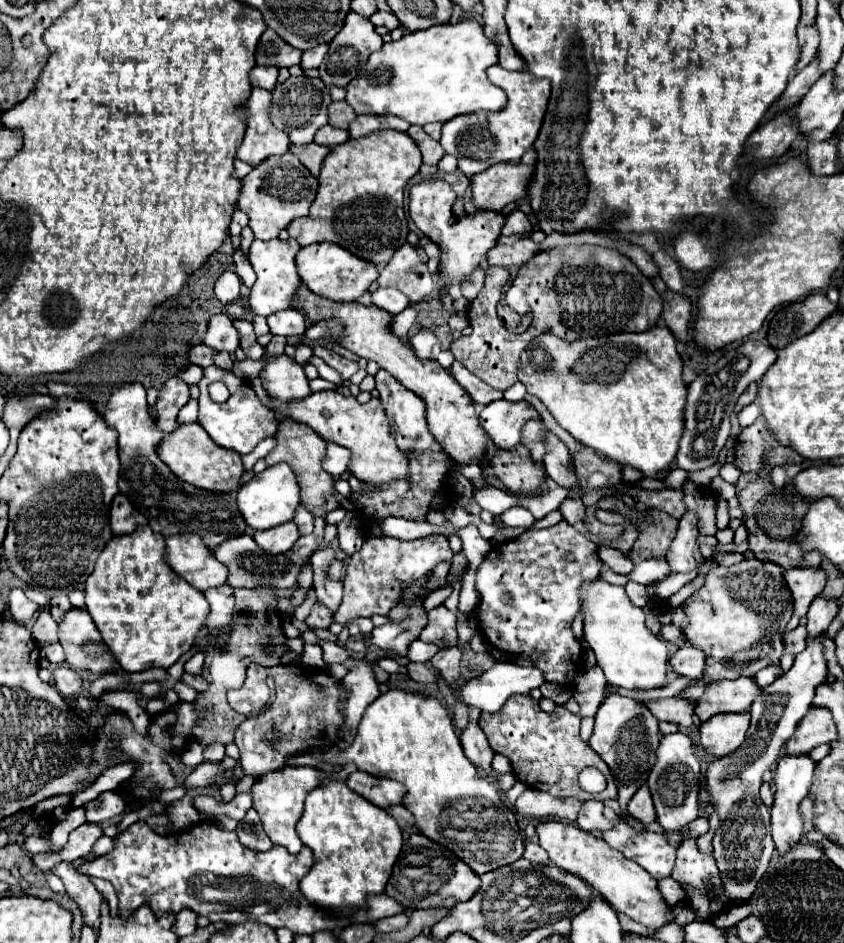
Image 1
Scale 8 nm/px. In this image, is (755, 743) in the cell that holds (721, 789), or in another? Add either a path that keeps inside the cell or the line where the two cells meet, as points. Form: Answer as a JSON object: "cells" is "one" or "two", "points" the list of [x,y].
{"cells":"one","points":[[712,783]]}

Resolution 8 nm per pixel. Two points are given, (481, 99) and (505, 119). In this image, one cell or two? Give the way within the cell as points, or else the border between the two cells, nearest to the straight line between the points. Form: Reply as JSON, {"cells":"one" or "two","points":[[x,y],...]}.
{"cells":"two","points":[[448,121],[456,116],[475,114],[476,112],[500,112],[500,110],[506,107],[508,103],[507,95],[487,75],[488,68],[499,65]]}

